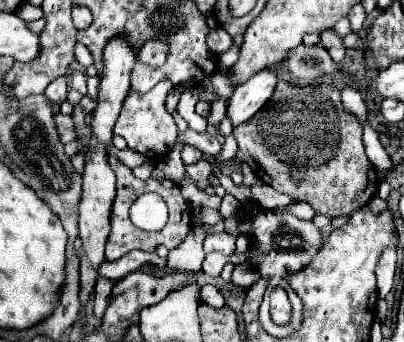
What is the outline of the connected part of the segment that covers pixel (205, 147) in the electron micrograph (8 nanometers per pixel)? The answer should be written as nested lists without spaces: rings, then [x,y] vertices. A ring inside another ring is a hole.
[[[190,128],[186,132],[178,132],[176,142],[196,146],[204,154],[212,154],[212,156],[220,154],[220,150],[222,150],[222,144],[220,144],[220,140],[216,136],[212,136],[208,132],[196,132],[196,130],[190,130]]]

